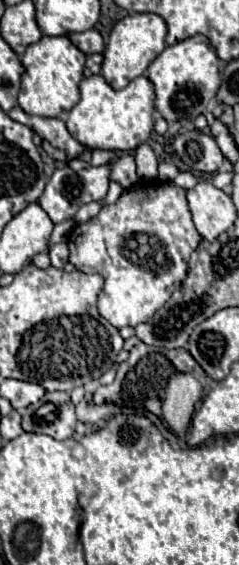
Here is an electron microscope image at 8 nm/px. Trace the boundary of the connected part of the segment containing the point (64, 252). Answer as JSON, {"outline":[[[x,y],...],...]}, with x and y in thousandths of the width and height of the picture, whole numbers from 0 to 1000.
{"outline":[[[255,428],[255,432],[230,432],[205,439],[205,457],[213,457],[213,471],[230,474],[264,474],[280,467],[280,457],[289,457],[289,442],[280,442],[280,432]]]}

